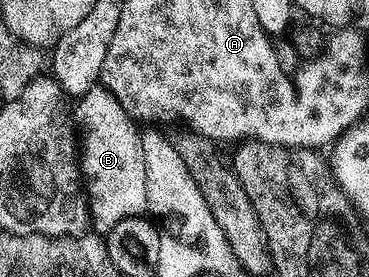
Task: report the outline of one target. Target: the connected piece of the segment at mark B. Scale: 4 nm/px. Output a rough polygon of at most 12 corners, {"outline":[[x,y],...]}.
{"outline":[[104,87],[76,98],[89,219],[149,204],[138,122]]}

